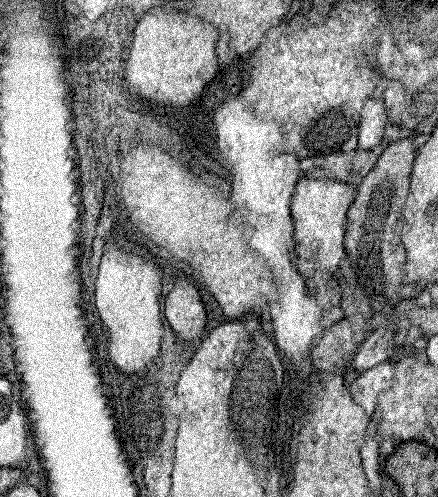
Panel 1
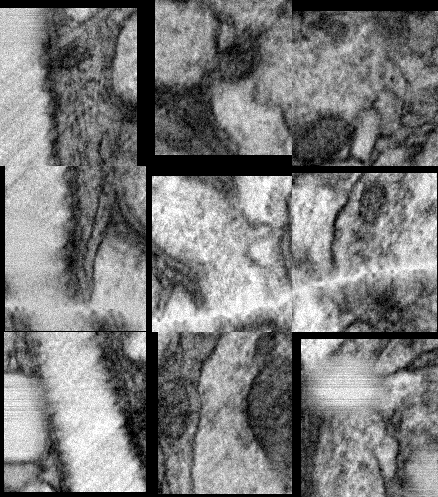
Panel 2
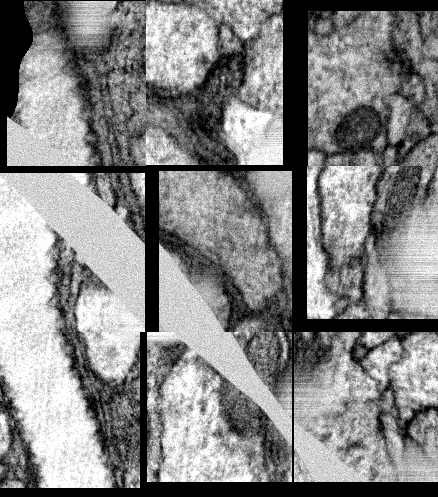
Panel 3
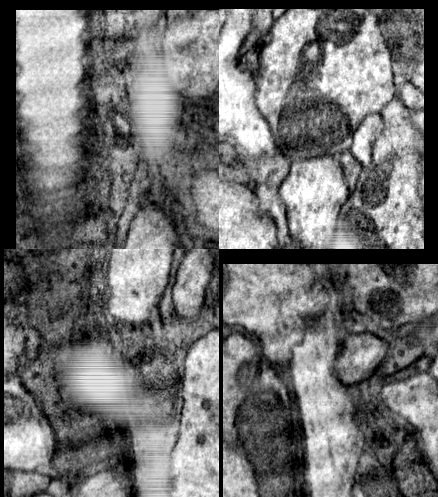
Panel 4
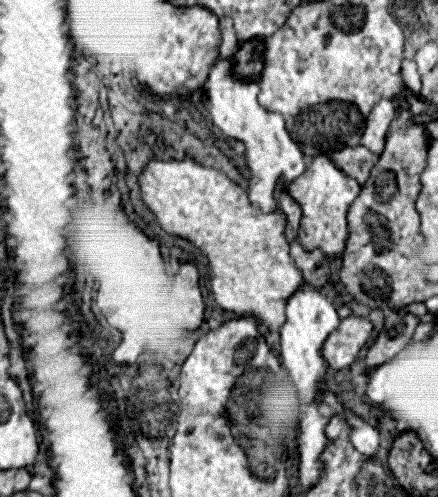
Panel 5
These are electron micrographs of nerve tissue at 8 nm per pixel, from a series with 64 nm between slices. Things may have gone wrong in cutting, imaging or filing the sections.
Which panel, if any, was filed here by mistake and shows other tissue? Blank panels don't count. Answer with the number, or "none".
none

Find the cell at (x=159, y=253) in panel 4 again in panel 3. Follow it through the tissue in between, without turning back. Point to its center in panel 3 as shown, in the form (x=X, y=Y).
(x=107, y=320)

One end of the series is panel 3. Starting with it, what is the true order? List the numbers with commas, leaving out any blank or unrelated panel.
3, 1, 2, 5, 4

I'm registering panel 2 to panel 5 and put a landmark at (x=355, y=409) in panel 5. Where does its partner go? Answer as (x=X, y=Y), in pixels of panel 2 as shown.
(x=373, y=416)

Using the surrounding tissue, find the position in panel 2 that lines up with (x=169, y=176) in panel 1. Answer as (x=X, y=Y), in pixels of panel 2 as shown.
(x=165, y=186)

